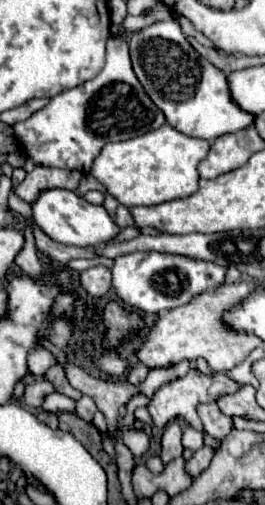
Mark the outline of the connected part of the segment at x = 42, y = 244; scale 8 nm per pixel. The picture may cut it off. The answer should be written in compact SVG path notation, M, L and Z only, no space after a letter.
M34 227L32 229L34 239L36 239L36 247L50 259L54 261L70 261L70 259L88 259L92 257L94 247L68 247L62 243L56 243L54 239L50 239L42 229Z

